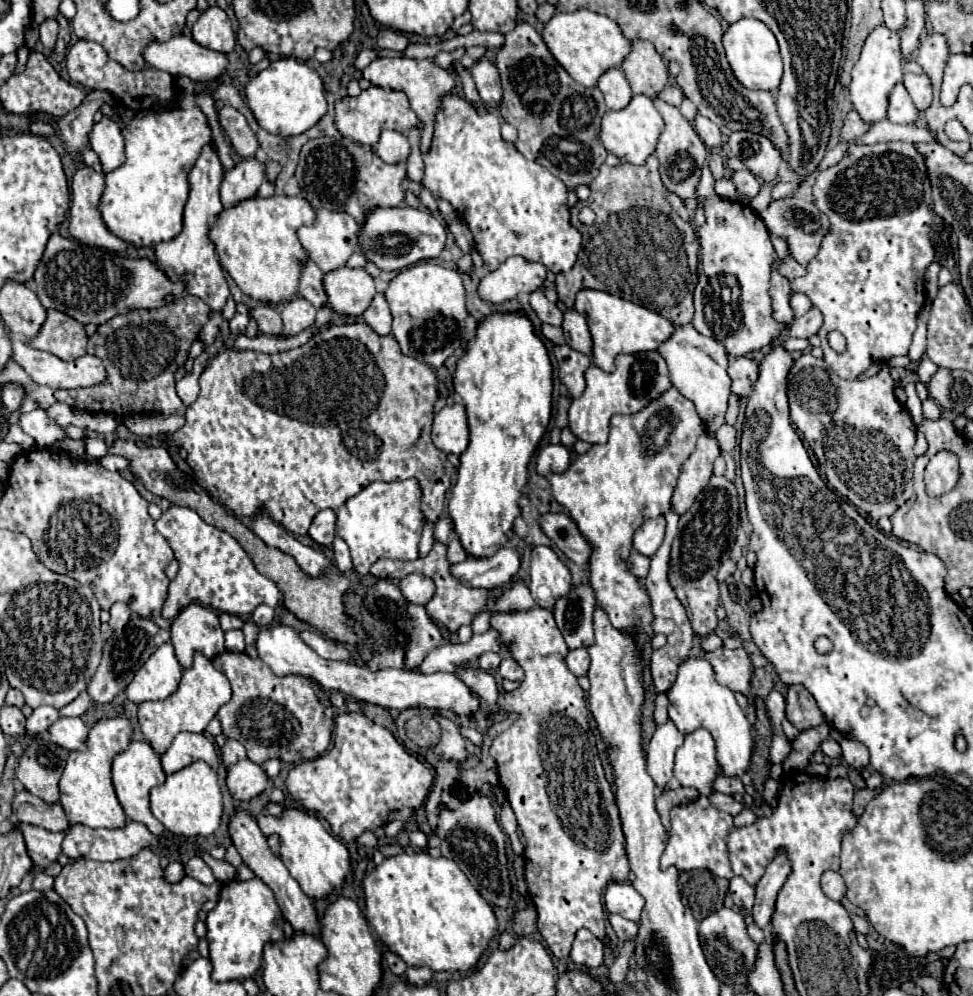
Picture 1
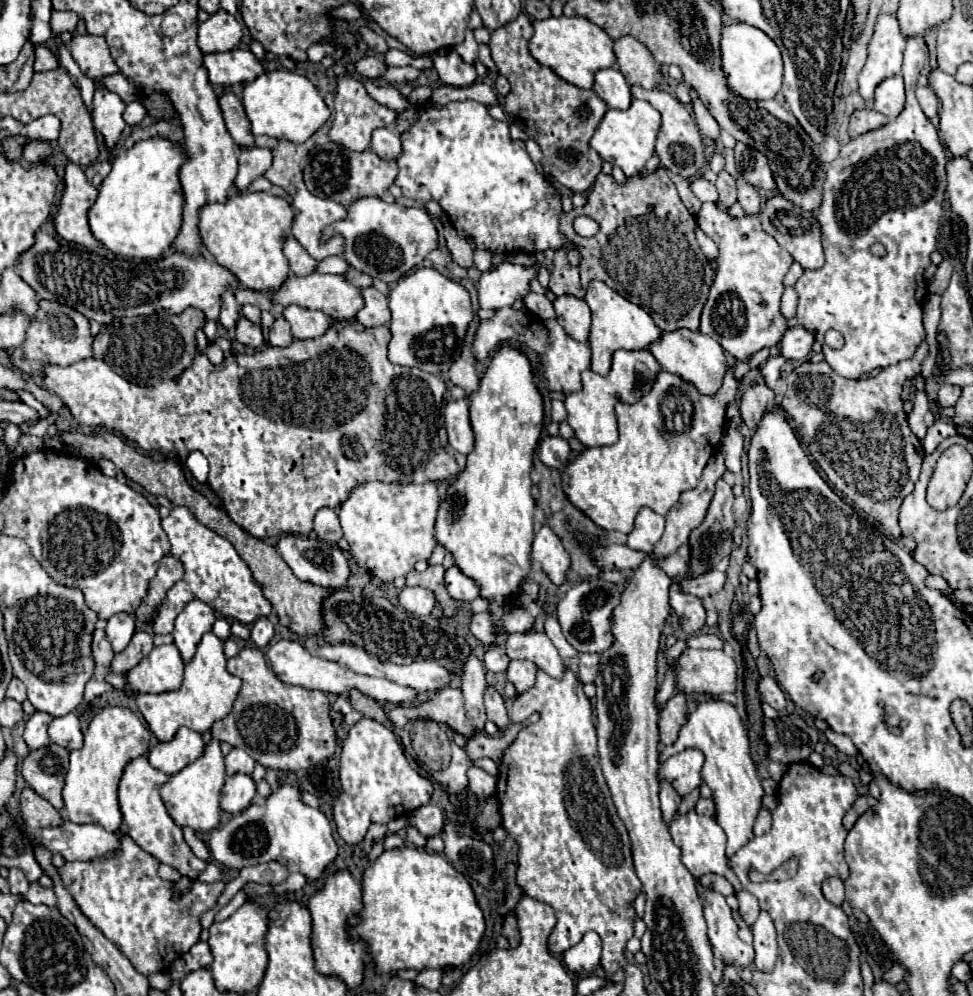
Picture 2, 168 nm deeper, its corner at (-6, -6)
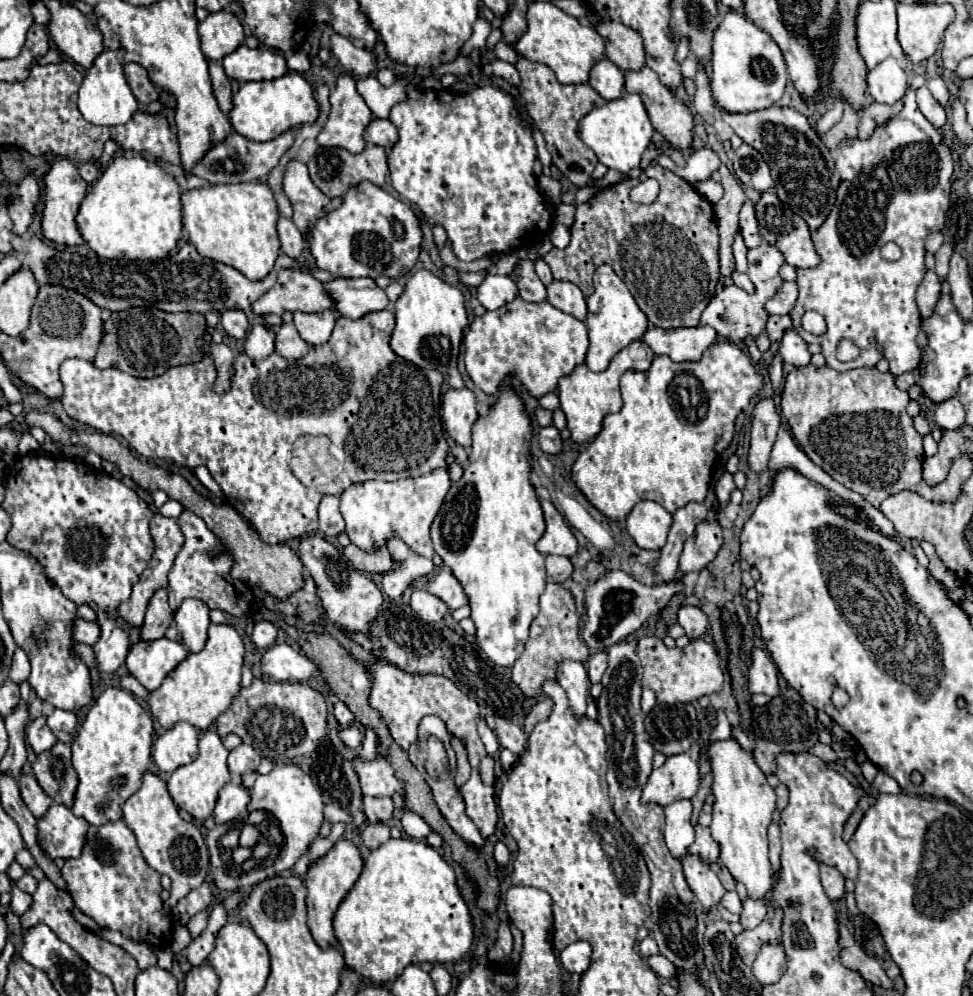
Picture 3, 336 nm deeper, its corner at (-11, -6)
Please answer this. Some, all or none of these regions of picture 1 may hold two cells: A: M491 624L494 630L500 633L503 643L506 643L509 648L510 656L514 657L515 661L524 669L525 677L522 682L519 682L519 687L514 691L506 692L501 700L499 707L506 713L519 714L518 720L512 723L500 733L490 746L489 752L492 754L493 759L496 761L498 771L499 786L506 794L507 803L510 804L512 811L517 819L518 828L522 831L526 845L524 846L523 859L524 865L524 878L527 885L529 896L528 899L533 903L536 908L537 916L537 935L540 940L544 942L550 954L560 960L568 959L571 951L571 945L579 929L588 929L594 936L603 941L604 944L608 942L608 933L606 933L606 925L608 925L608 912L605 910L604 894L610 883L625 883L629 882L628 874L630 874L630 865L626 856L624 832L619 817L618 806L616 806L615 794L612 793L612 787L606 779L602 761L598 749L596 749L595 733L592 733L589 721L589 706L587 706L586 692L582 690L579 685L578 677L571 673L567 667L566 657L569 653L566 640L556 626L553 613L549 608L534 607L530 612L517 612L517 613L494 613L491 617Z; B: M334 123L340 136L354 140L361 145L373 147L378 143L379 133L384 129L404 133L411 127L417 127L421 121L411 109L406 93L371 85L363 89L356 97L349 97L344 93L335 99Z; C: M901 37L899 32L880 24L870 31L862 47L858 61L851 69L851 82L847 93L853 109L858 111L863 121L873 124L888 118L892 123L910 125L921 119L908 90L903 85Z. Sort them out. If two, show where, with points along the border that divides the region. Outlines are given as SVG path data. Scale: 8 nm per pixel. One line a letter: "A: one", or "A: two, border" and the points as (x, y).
A: one
B: one
C: two, border (902, 82), (899, 81), (887, 94), (885, 111), (887, 117)

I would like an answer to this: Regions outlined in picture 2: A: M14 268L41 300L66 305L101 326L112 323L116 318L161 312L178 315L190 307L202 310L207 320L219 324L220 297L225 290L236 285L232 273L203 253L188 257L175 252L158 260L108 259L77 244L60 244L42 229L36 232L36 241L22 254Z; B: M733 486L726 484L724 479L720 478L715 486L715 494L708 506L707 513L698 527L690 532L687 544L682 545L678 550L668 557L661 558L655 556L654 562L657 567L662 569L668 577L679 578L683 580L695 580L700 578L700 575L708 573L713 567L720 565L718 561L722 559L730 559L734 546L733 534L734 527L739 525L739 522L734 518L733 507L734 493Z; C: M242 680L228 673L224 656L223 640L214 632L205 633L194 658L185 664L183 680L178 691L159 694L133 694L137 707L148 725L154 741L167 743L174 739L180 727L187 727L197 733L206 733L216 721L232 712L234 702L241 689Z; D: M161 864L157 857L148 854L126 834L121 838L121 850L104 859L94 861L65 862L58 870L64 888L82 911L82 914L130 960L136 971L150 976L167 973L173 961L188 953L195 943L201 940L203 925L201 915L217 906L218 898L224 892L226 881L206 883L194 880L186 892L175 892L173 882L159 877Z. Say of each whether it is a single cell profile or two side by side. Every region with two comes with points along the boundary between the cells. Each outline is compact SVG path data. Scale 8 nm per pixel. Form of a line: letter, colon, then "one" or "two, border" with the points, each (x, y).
A: one
B: two, border (687, 544), (689, 558), (687, 569), (682, 578)
C: one
D: one

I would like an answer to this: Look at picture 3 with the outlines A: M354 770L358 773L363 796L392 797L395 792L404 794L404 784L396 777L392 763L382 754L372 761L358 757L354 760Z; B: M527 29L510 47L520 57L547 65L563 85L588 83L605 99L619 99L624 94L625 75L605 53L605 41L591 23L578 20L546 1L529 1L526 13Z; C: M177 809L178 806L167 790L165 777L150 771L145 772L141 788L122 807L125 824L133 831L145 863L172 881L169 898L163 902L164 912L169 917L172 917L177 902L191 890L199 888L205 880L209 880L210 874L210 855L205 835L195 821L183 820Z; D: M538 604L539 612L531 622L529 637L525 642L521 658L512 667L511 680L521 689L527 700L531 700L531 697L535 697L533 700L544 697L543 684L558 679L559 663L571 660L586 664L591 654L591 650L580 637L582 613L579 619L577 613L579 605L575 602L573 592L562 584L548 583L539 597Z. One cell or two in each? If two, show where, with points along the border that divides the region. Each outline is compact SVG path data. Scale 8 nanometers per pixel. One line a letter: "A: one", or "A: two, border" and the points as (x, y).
A: one
B: two, border (604, 56), (588, 71), (588, 82)
C: one
D: one

